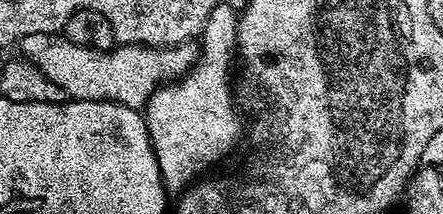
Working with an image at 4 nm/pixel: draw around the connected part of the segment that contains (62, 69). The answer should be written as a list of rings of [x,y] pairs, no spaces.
[[[34,32],[34,36],[26,36],[18,43],[19,53],[27,61],[32,62],[58,88],[64,90],[69,99],[94,100],[95,102],[117,102],[126,108],[143,111],[153,92],[170,82],[179,82],[196,62],[198,46],[195,41],[180,42],[176,46],[125,46],[117,44],[111,50],[96,50],[92,46],[74,44],[63,33],[47,34]]]

